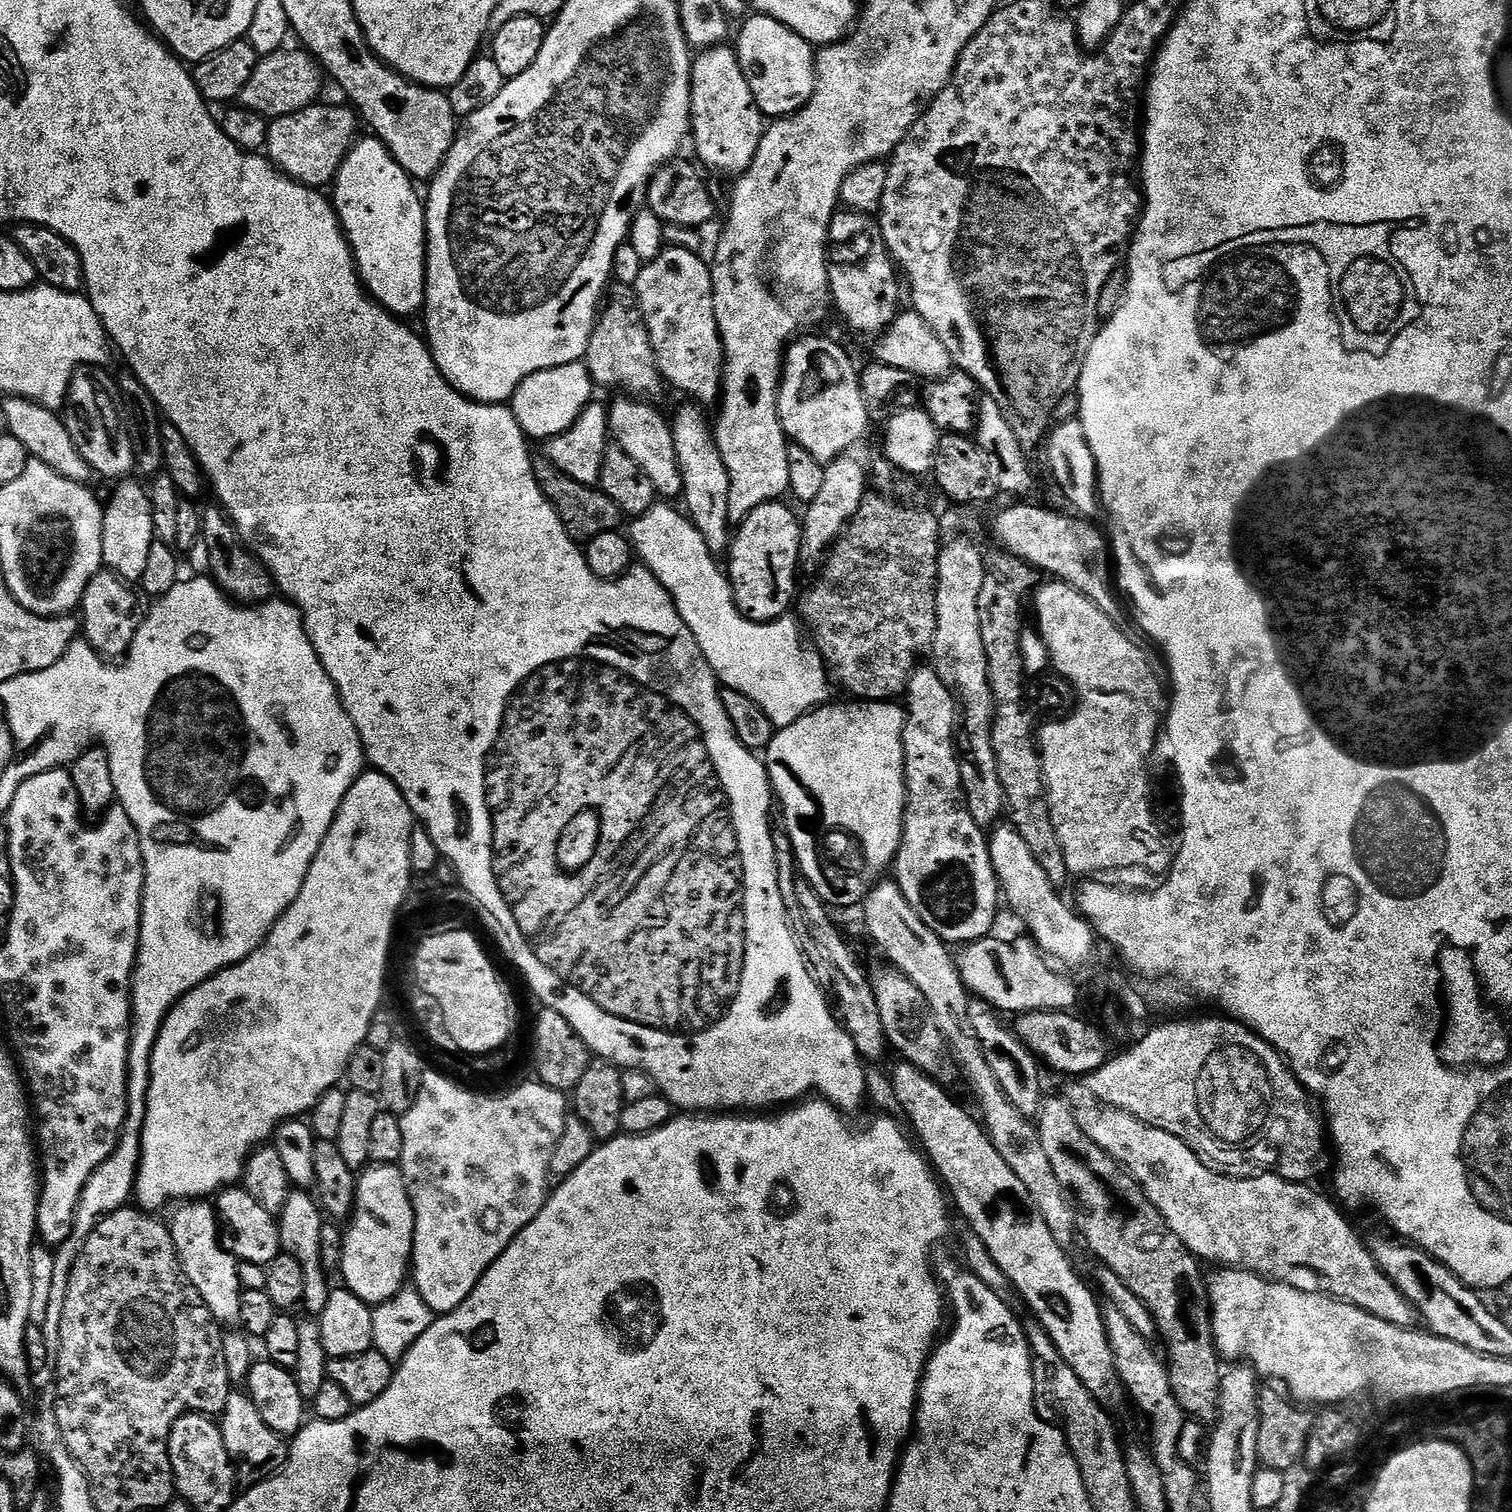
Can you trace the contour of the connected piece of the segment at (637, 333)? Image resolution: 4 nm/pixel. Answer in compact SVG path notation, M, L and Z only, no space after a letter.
M635 287L620 288L611 293L610 299L603 305L596 322L596 329L588 343L586 363L592 375L593 385L604 388L624 388L633 398L656 398L666 389L666 381L656 369L654 346L650 342L648 327L636 297Z

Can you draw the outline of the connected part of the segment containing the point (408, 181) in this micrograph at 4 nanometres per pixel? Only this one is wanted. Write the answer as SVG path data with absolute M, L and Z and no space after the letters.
M378 138L357 139L349 150L344 164L336 174L334 207L340 217L344 235L356 258L360 279L372 299L393 316L409 318L421 311L426 294L426 266L428 265L428 219L424 217L425 201L416 193L417 185L406 170L394 159L387 146Z

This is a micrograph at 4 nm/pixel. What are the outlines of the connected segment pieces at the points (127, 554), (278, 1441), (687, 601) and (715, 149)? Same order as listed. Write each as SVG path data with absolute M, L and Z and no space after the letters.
M124 478L117 483L120 485L113 490L112 497L104 504L104 521L102 522L104 568L129 582L138 582L142 578L142 574L146 571L150 546L158 538L149 489L145 485L140 485L139 482L141 483L136 478Z
M243 1391L231 1393L226 1402L222 1415L218 1420L222 1430L222 1438L226 1442L226 1450L232 1463L236 1465L239 1483L245 1489L253 1488L263 1480L275 1476L288 1462L290 1444L285 1437L279 1436L266 1422L262 1422L262 1414L258 1414L258 1406Z
M657 502L650 510L635 517L631 521L632 547L635 555L644 559L641 560L643 567L655 574L665 590L671 594L678 614L686 622L690 634L694 634L694 642L698 642L717 681L723 687L738 690L738 694L750 698L751 702L765 712L766 718L772 720L776 730L798 722L798 718L802 718L812 709L829 703L833 699L834 685L828 669L824 666L824 659L806 639L801 621L795 615L785 614L779 620L767 620L765 624L760 624L757 620L741 614L732 593L732 581L728 579L725 569L716 565L717 557L708 549L702 534L698 534L687 515L679 507L672 507L676 506L668 502Z
M728 46L703 49L692 61L690 136L696 139L699 163L709 164L720 172L747 172L764 137L765 127L766 117L756 104L735 51Z

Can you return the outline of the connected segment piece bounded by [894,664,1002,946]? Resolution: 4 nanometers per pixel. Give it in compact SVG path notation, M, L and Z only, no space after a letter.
M926 664L919 665L912 672L912 676L908 680L907 700L904 726L904 780L908 783L908 801L904 807L904 838L900 842L900 849L896 852L894 861L894 872L896 868L894 879L896 885L902 890L902 894L906 894L906 902L910 902L910 906L914 906L918 918L922 918L922 922L926 922L926 926L930 926L930 930L934 930L934 934L938 934L938 938L942 938L944 943L949 946L967 946L975 942L975 940L985 939L991 933L988 931L996 924L996 907L1002 904L1002 893L1000 891L1000 882L996 879L994 866L990 858L988 836L985 829L977 826L974 818L970 818L968 804L964 801L964 788L960 784L960 757L955 734L958 726L959 708L953 695L946 688L945 683L938 678L935 667L929 665L926 667Z

